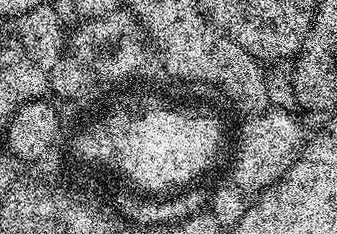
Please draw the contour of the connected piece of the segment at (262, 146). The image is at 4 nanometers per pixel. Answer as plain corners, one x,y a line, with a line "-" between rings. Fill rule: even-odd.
266,110
245,119
242,130
237,135
238,145
233,156
233,185
243,192
261,192
269,186
275,186
292,168
292,164
302,155
304,137
302,126
298,123
297,113
289,110

